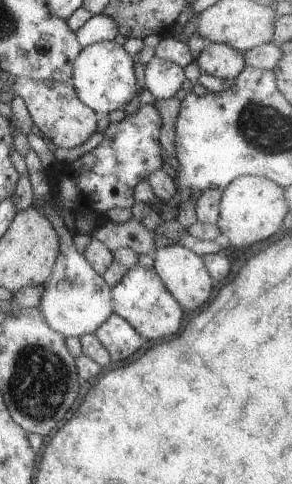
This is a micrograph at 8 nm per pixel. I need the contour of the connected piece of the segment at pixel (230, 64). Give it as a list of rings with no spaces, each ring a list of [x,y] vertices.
[[[206,43],[196,61],[201,71],[220,79],[235,78],[245,66],[243,52],[226,43]]]

